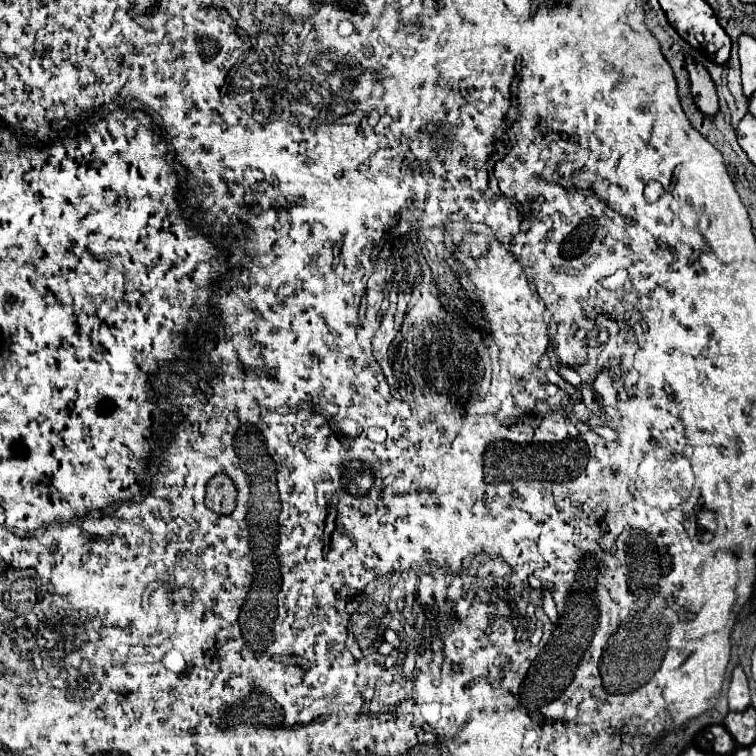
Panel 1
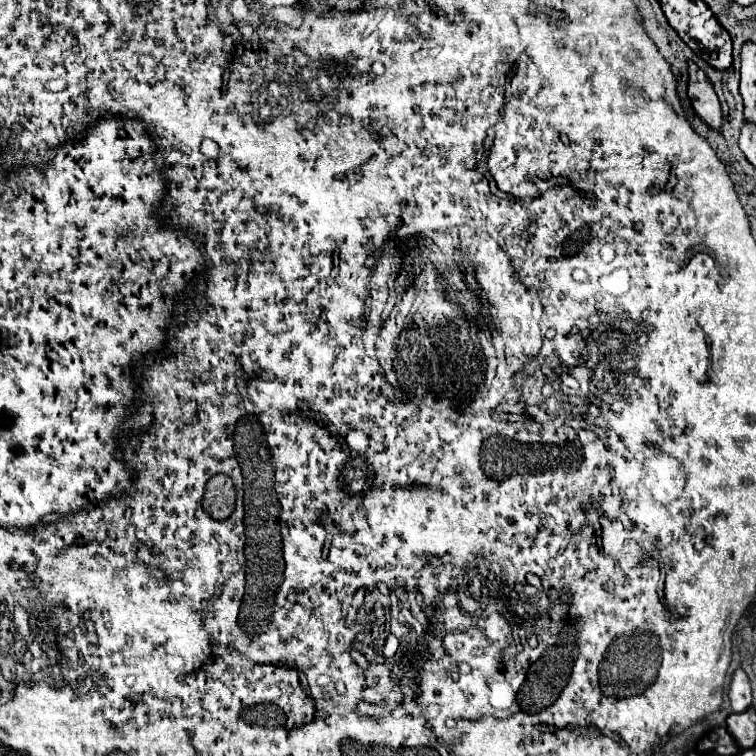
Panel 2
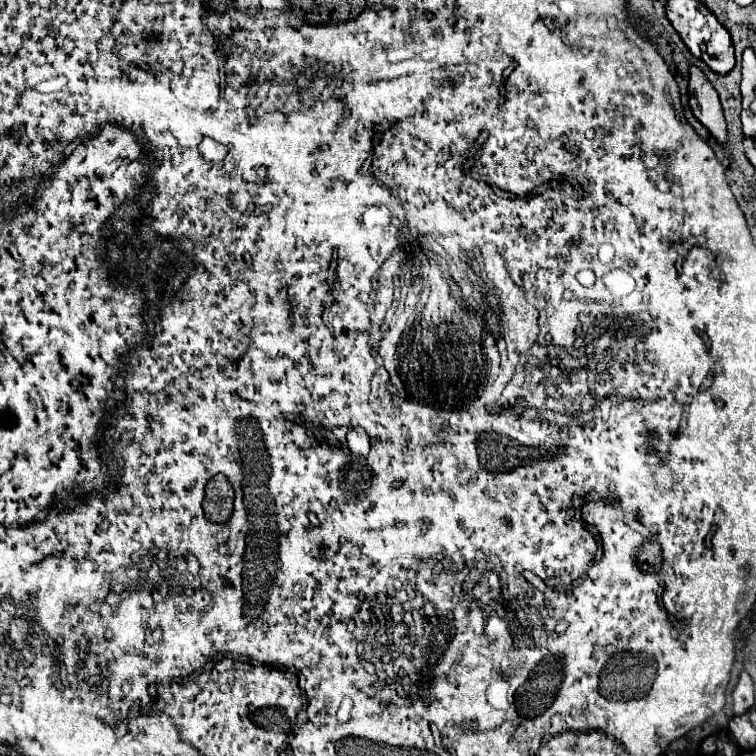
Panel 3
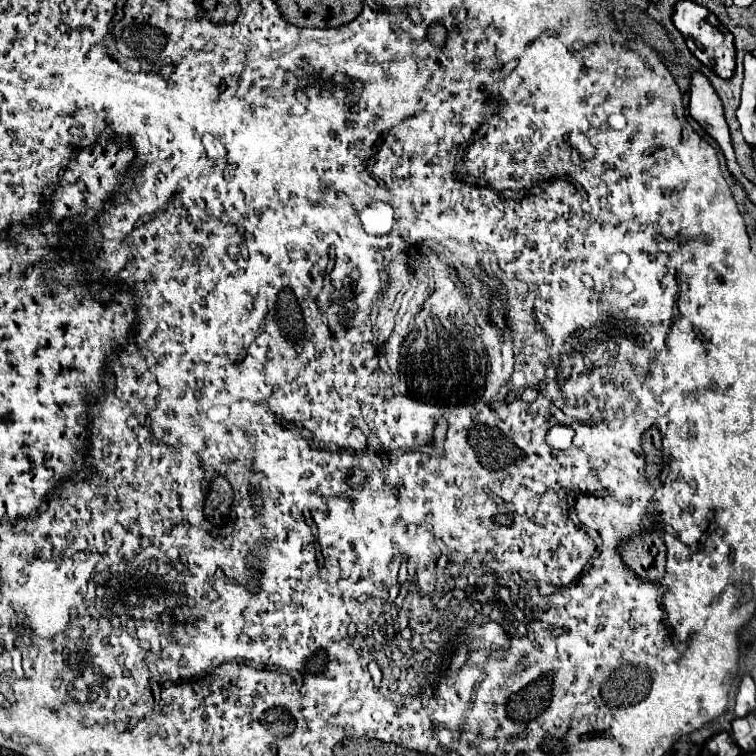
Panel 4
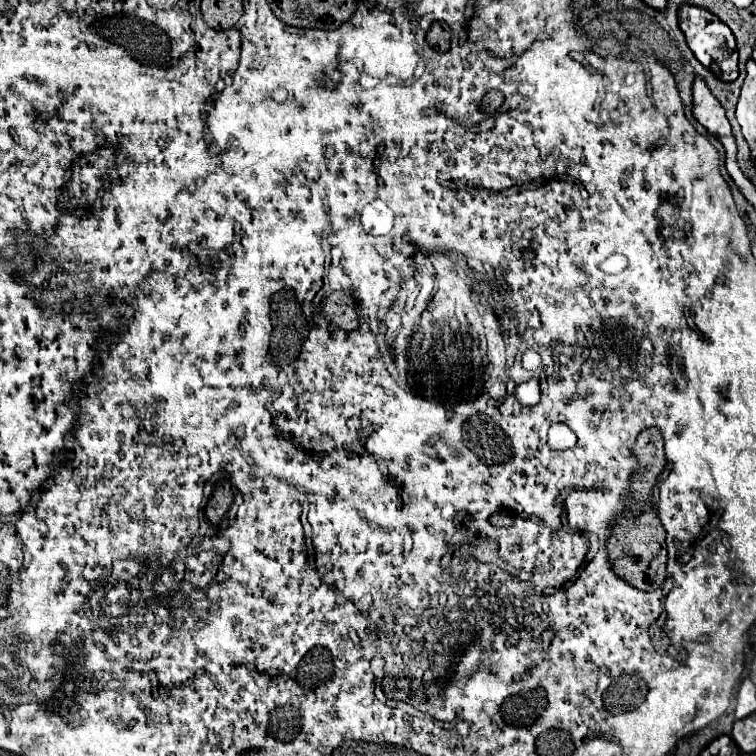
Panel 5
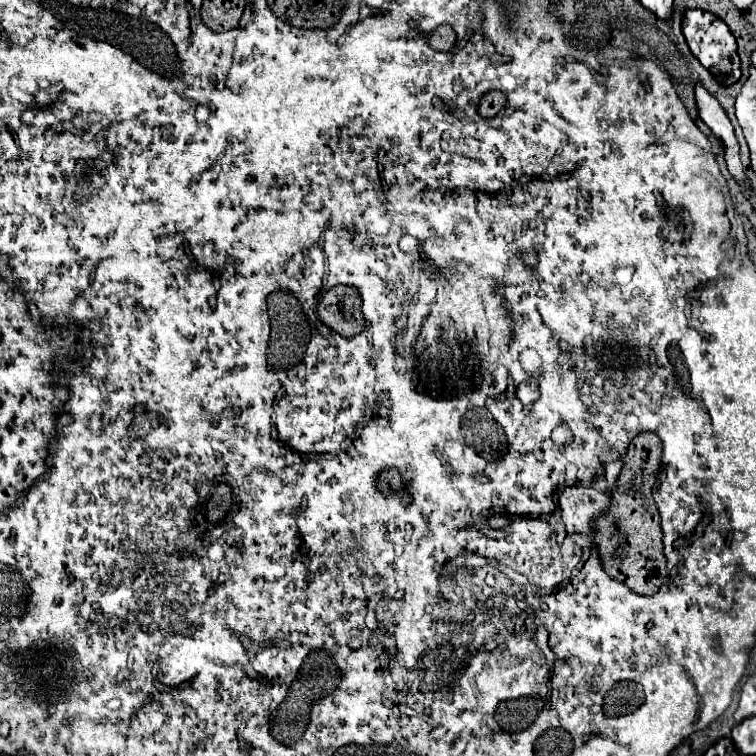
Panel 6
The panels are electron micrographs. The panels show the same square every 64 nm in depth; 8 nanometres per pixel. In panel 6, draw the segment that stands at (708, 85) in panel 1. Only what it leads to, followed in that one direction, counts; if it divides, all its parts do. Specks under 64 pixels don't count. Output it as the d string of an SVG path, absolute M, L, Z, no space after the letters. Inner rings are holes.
M696 86L696 106L700 120L712 130L716 138L722 140L726 152L738 152L738 140L734 136L732 124L724 112L724 108L718 104L718 100L702 86Z

